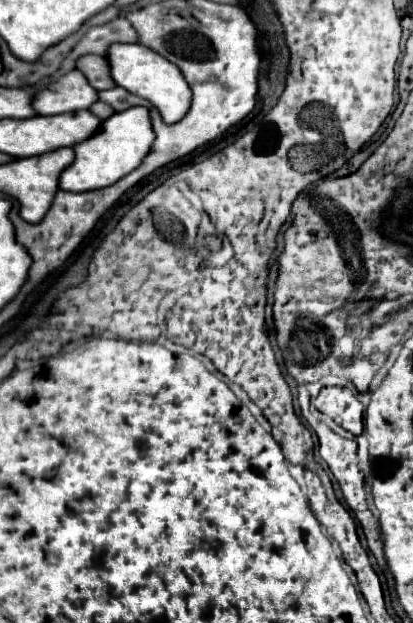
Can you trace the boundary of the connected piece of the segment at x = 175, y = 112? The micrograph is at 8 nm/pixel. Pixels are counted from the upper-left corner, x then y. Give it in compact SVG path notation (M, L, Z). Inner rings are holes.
M113 44L109 48L107 60L111 62L111 76L117 86L149 100L163 116L163 122L175 124L179 122L191 108L191 88L187 86L179 66L171 64L167 58L157 54L155 50L141 44Z

